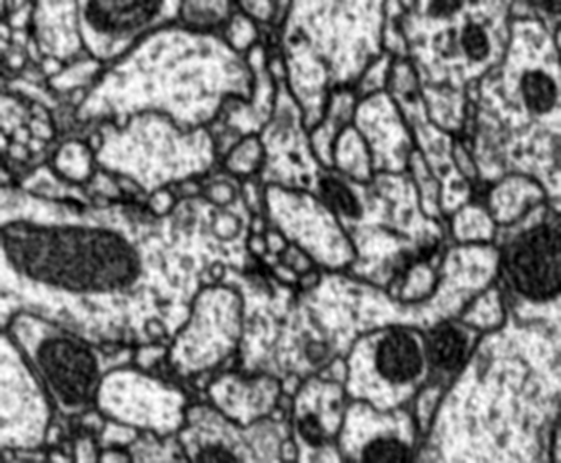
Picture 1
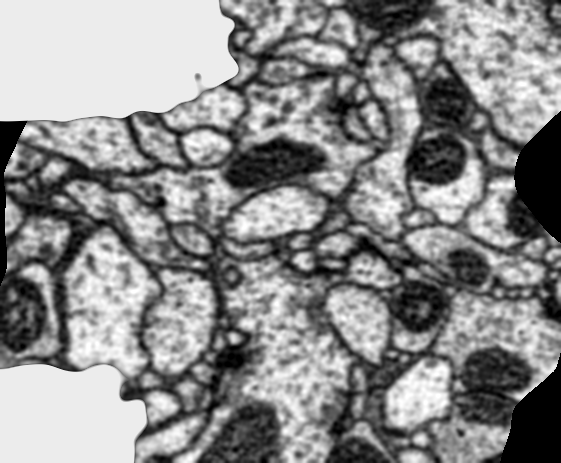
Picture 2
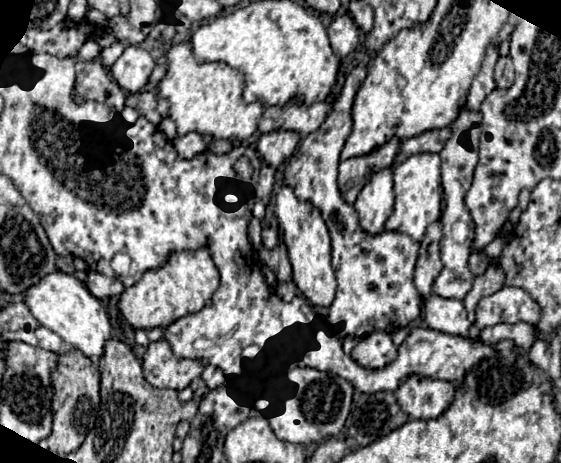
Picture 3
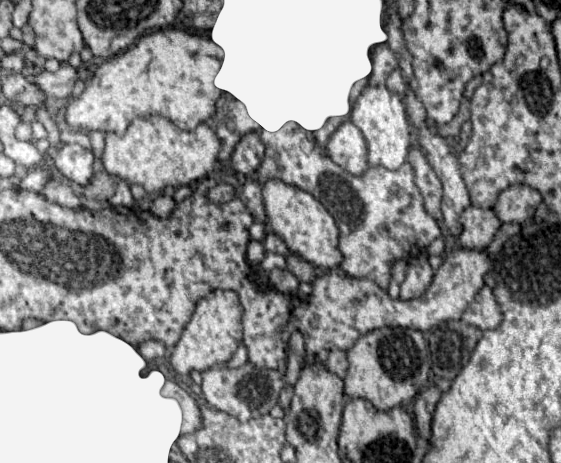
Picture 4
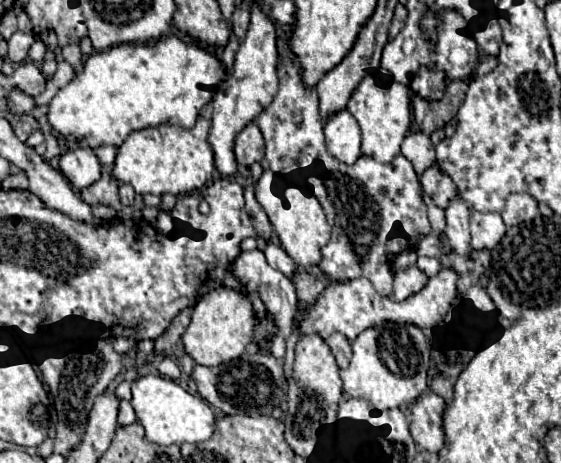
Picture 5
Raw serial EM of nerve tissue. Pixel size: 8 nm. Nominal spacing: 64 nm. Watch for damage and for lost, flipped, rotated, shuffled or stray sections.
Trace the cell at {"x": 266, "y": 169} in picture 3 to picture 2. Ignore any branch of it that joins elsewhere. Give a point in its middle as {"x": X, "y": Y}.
{"x": 248, "y": 251}

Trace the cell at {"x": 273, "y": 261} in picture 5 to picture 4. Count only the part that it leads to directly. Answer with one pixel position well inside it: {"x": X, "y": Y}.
{"x": 273, "y": 243}

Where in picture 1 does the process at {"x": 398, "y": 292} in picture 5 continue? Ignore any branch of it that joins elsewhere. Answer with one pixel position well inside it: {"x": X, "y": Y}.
{"x": 420, "y": 281}

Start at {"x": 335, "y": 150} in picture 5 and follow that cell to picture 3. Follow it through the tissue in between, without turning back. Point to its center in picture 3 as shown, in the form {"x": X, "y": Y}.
{"x": 374, "y": 208}

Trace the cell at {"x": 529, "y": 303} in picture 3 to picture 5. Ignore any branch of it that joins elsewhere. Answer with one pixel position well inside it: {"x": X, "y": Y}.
{"x": 520, "y": 208}

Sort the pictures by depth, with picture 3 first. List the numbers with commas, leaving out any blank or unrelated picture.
3, 1, 4, 2, 5

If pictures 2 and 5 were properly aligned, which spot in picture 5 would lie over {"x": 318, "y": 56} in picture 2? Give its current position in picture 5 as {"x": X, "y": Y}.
{"x": 452, "y": 214}

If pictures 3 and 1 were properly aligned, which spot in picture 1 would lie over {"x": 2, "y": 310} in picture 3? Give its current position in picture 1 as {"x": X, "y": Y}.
{"x": 72, "y": 427}

